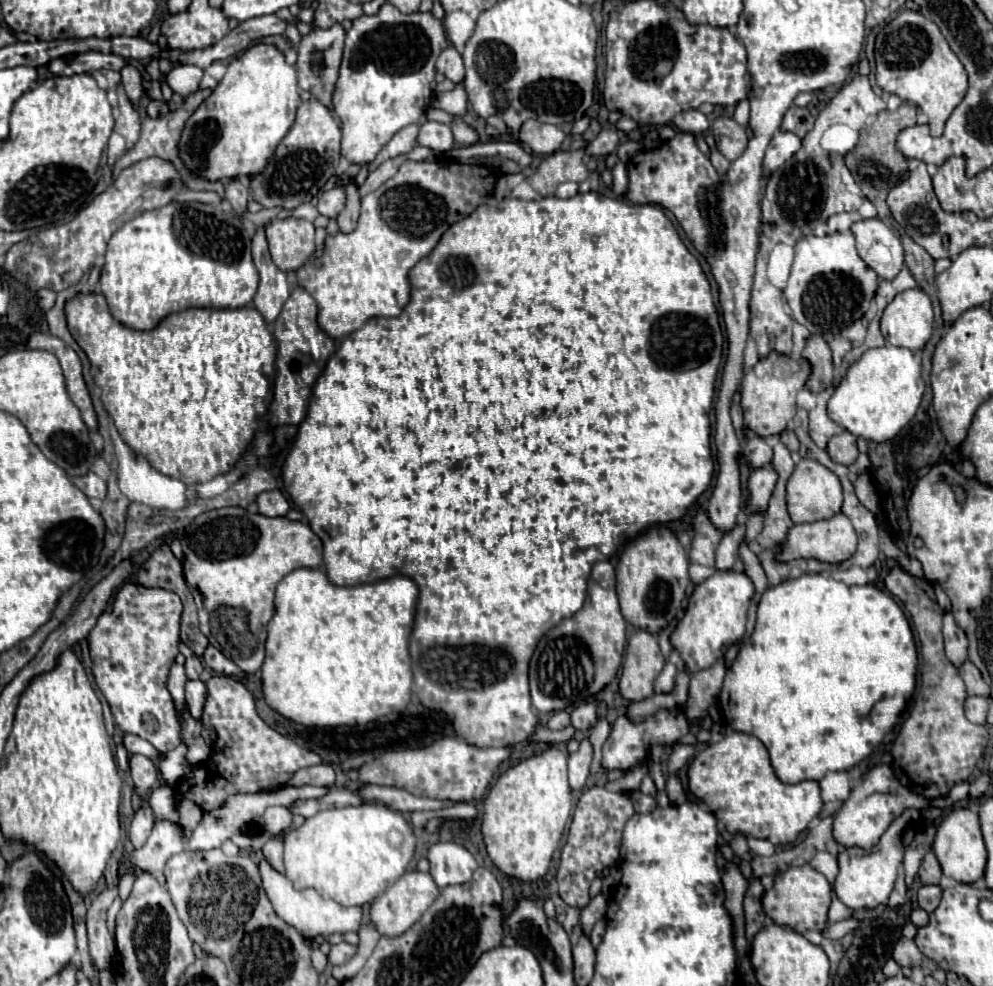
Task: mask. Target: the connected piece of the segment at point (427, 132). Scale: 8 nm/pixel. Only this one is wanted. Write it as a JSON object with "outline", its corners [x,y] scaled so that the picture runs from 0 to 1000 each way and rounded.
{"outline":[[[429,122],[421,134],[421,146],[439,154],[451,154],[457,150],[457,136],[453,128]]]}

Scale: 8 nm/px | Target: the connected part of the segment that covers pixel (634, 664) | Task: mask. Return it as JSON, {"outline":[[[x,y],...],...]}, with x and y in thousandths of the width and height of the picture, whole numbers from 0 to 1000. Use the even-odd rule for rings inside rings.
{"outline":[[[640,639],[632,647],[624,686],[624,704],[636,712],[657,706],[657,692],[671,673],[663,645],[653,639]]]}

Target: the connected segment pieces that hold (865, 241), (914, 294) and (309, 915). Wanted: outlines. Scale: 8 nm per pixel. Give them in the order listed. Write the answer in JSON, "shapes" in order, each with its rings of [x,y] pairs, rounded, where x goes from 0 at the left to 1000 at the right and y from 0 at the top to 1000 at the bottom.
{"shapes":[[[[884,221],[858,227],[866,262],[886,280],[900,282],[910,270],[910,254],[902,237]]],[[[926,294],[906,296],[890,314],[886,333],[892,347],[898,351],[910,351],[918,357],[928,355],[939,341],[939,308],[937,302]]],[[[268,870],[262,872],[260,876],[262,880],[262,888],[264,888],[264,897],[268,903],[270,913],[274,915],[278,927],[282,927],[282,931],[286,931],[286,935],[290,935],[294,941],[298,941],[308,953],[314,953],[318,949],[332,949],[336,945],[348,947],[348,945],[359,945],[365,933],[365,921],[363,919],[342,919],[340,915],[334,913],[326,913],[316,901],[308,901],[308,903],[298,903],[294,899],[294,895],[280,882],[276,882],[272,878],[272,874]]]]}

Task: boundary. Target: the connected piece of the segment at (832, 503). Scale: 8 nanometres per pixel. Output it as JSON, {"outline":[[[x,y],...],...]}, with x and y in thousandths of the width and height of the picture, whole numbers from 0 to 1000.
{"outline":[[[810,465],[802,471],[798,483],[794,485],[792,491],[792,511],[794,511],[794,521],[800,531],[810,531],[810,529],[822,529],[828,525],[836,525],[846,519],[848,515],[848,493],[842,481],[838,481],[834,475],[824,471],[822,467]]]}

